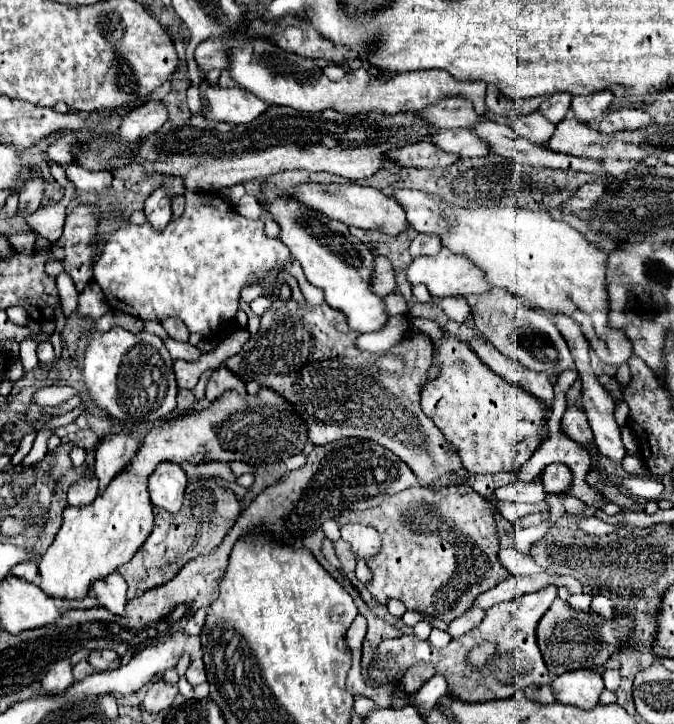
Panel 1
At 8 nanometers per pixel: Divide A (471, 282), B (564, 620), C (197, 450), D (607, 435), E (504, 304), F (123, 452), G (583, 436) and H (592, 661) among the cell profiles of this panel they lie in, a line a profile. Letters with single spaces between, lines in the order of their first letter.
A
B H
C
D
E
F
G

